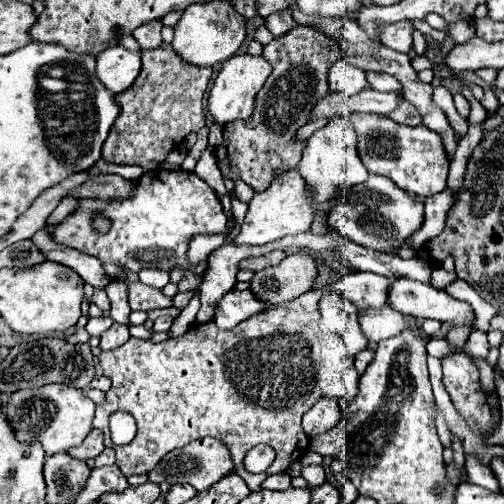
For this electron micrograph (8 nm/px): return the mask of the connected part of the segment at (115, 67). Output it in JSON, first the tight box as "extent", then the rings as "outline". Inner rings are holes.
{"extent":[95,46,139,94],"outline":[[[123,46],[107,48],[97,56],[95,74],[103,82],[103,86],[107,86],[107,90],[111,90],[113,94],[127,90],[135,82],[139,70],[139,52],[123,50]]]}

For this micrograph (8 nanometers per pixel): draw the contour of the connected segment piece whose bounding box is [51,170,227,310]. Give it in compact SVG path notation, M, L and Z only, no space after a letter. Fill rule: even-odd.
M153 170L145 172L127 200L103 202L99 198L79 198L77 210L69 214L61 224L53 228L53 240L67 244L85 254L101 260L107 278L121 280L127 284L127 300L131 310L153 310L171 306L161 290L155 290L141 282L131 282L127 270L139 272L141 268L163 268L173 266L187 268L187 246L195 234L221 234L227 228L227 216L217 194L195 174L183 170ZM93 210L101 210L111 218L111 230L107 234L95 234L89 226Z

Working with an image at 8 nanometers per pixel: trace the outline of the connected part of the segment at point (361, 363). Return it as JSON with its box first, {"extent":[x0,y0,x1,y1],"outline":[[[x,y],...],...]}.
{"extent":[354,350,373,374],"outline":[[[369,350],[359,352],[359,354],[355,356],[354,360],[354,366],[357,368],[357,372],[359,372],[359,374],[363,374],[371,360],[373,360],[373,352],[369,352]]]}

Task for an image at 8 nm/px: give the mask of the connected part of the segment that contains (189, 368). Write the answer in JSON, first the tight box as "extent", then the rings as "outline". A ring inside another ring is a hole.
{"extent":[93,272,395,490],"outline":[[[355,272],[341,278],[337,284],[327,286],[325,290],[309,290],[291,302],[279,304],[275,308],[267,308],[247,322],[241,322],[233,330],[219,330],[215,322],[195,324],[183,336],[165,340],[161,344],[153,344],[149,340],[129,338],[123,346],[115,350],[103,350],[99,354],[99,366],[103,376],[109,376],[113,386],[107,392],[105,404],[97,406],[93,426],[101,428],[105,434],[105,446],[113,448],[117,454],[117,466],[125,476],[133,474],[147,474],[167,452],[175,448],[183,448],[185,444],[197,438],[217,438],[221,440],[227,450],[231,450],[231,458],[235,462],[235,474],[243,476],[249,490],[261,490],[261,484],[267,476],[285,472],[291,462],[301,458],[307,450],[307,436],[303,434],[301,418],[303,414],[313,408],[313,404],[323,396],[317,384],[317,370],[319,364],[315,360],[315,338],[321,334],[319,330],[319,300],[327,290],[339,290],[355,308],[381,308],[387,304],[387,288],[395,282],[395,276],[377,276],[371,272]],[[115,410],[129,412],[137,422],[137,436],[125,444],[117,446],[109,440],[109,416]],[[255,444],[269,444],[277,456],[273,466],[269,466],[261,474],[251,474],[243,466],[245,452]]]}

